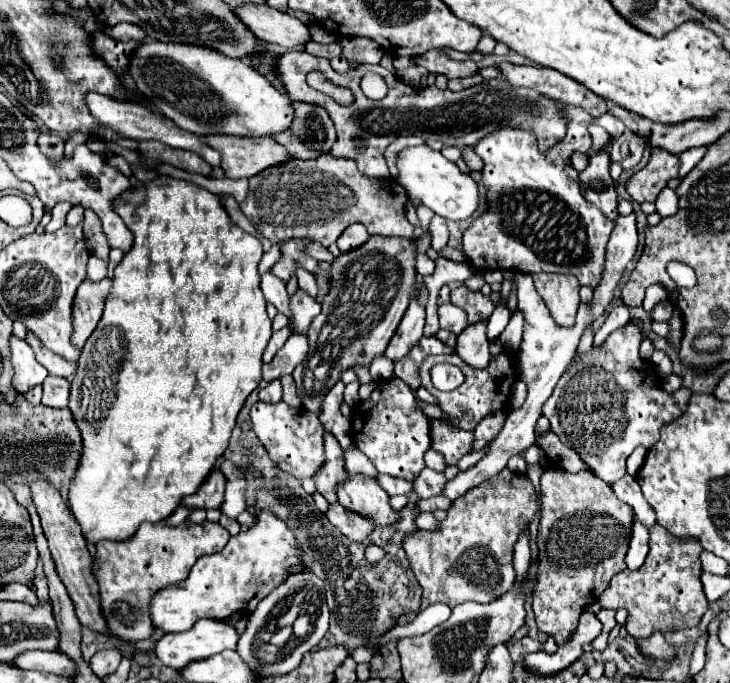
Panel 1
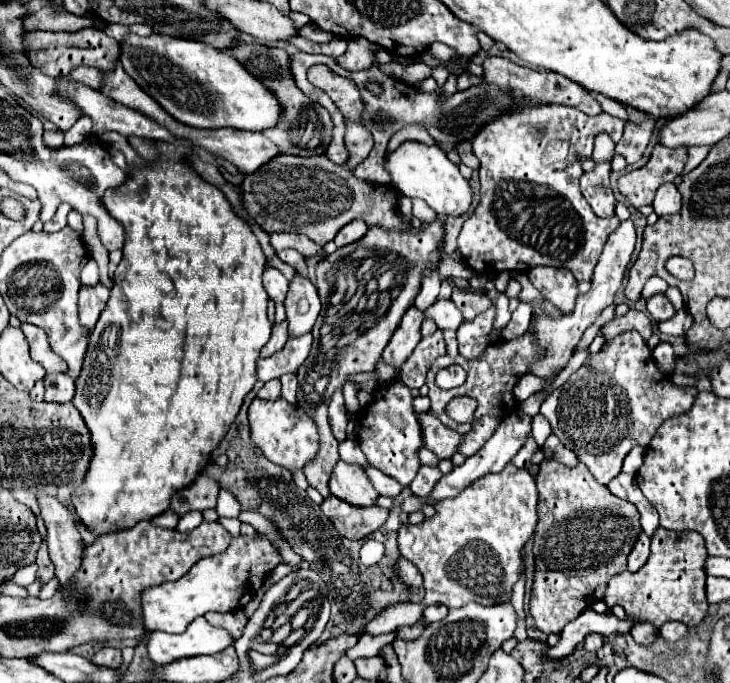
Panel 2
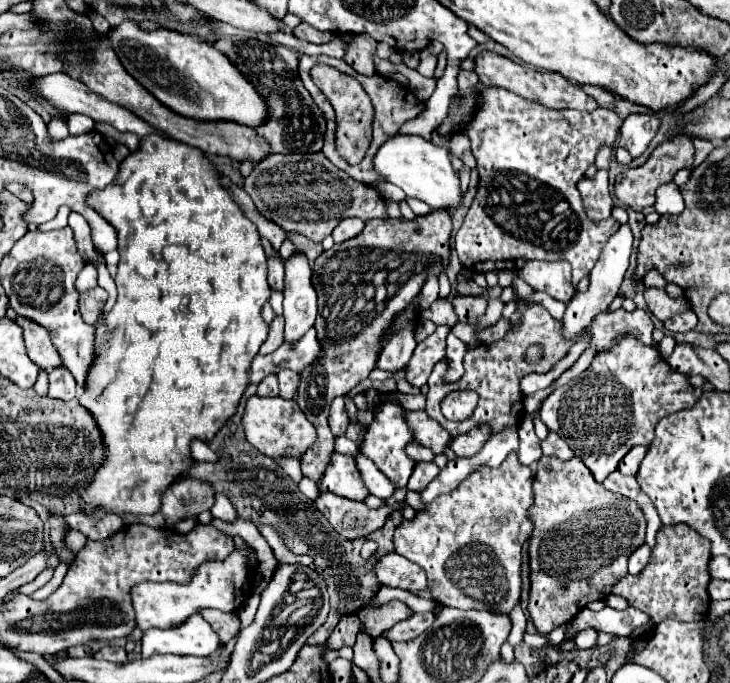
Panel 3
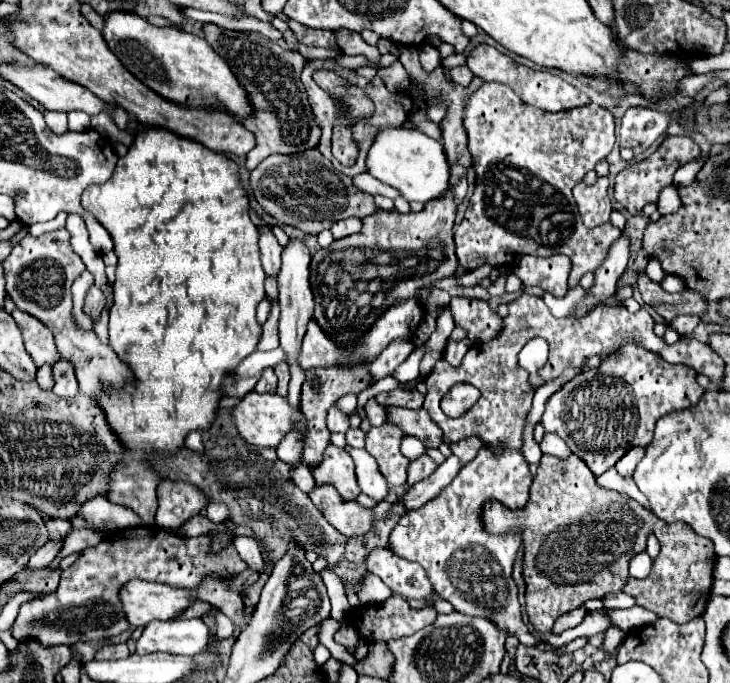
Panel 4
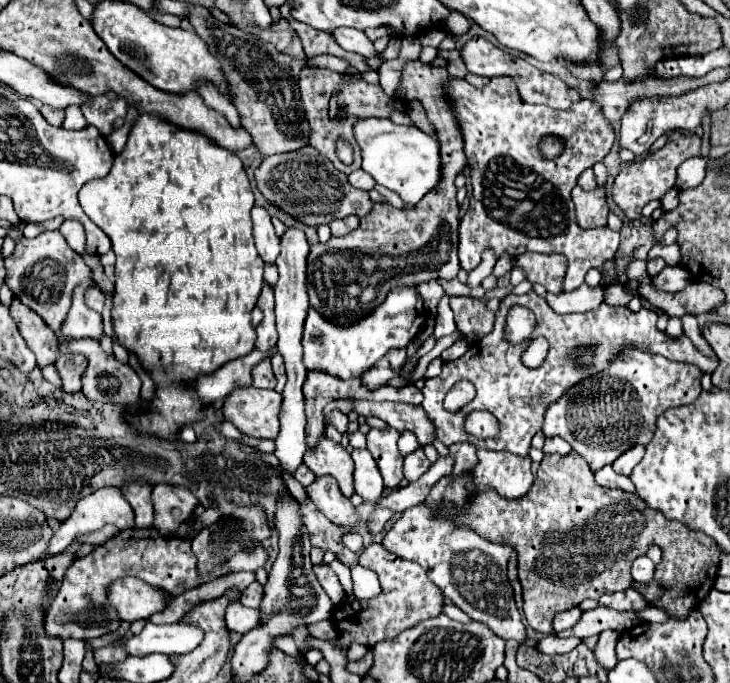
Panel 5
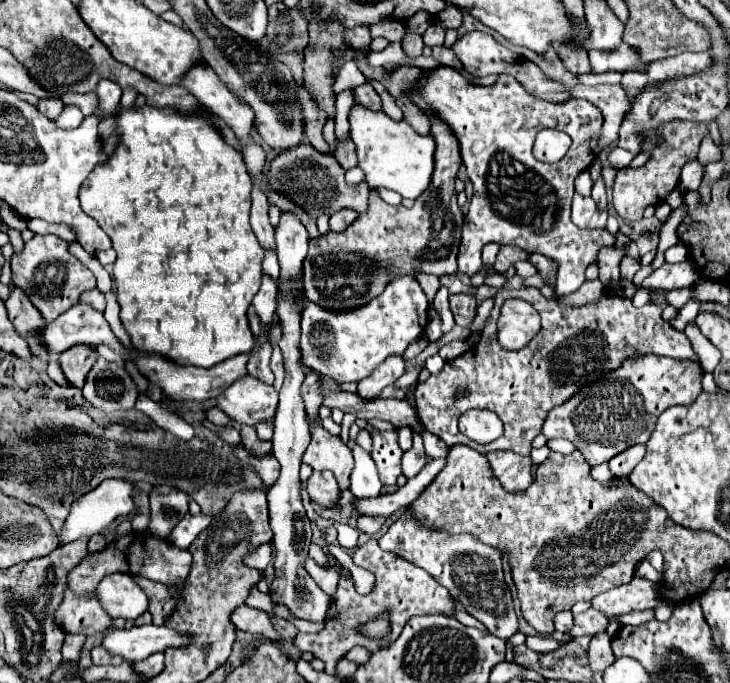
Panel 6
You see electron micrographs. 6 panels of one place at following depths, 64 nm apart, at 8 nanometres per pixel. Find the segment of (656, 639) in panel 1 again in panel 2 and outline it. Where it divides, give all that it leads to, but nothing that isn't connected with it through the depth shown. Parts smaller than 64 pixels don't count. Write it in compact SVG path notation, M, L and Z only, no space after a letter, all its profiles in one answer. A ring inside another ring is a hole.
M642 622L642 624L636 624L630 634L638 644L652 644L656 640L656 632L658 628L652 628L650 622Z

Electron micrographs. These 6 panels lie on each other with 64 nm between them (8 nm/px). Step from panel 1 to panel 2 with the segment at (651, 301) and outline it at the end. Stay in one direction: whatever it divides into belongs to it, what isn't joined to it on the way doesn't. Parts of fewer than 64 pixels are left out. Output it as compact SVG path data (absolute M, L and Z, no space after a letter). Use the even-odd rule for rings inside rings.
M650 276L650 280L646 282L646 286L644 286L644 290L642 290L642 296L648 300L652 294L666 292L666 288L668 288L668 284L666 284L662 278L658 278L658 276Z

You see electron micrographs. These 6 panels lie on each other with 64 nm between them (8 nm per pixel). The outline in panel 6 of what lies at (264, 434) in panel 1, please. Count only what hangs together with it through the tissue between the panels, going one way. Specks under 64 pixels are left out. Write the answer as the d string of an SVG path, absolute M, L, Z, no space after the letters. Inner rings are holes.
M246 374L232 382L216 396L218 408L222 408L236 422L254 426L260 420L272 420L276 414L278 392L274 386Z

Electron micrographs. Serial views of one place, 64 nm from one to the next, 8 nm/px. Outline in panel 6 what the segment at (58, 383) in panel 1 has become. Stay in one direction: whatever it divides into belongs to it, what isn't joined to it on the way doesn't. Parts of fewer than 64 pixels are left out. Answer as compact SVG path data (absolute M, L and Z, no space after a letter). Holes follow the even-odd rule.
M80 344L80 346L72 346L70 350L60 354L60 366L64 370L66 380L76 386L82 388L86 382L86 376L90 372L90 368L96 364L98 352L96 348L88 346L88 344Z

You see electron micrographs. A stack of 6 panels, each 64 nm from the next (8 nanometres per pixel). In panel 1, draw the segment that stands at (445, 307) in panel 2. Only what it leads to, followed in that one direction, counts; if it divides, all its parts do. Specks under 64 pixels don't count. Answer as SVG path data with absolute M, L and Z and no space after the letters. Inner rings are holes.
M440 304L438 318L440 318L440 328L450 330L454 334L460 334L468 326L466 312L454 304Z

